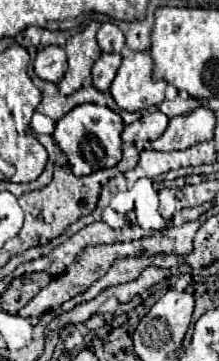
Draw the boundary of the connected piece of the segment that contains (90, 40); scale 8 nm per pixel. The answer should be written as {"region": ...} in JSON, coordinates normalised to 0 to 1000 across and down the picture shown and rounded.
{"region":[[[411,61],[384,83],[311,105],[301,116],[301,150],[311,150],[311,199],[265,227],[265,249],[283,260],[329,260],[356,244],[374,244],[384,222],[411,211],[420,177],[447,166],[466,139],[438,122],[438,89],[457,78],[457,61]]]}

